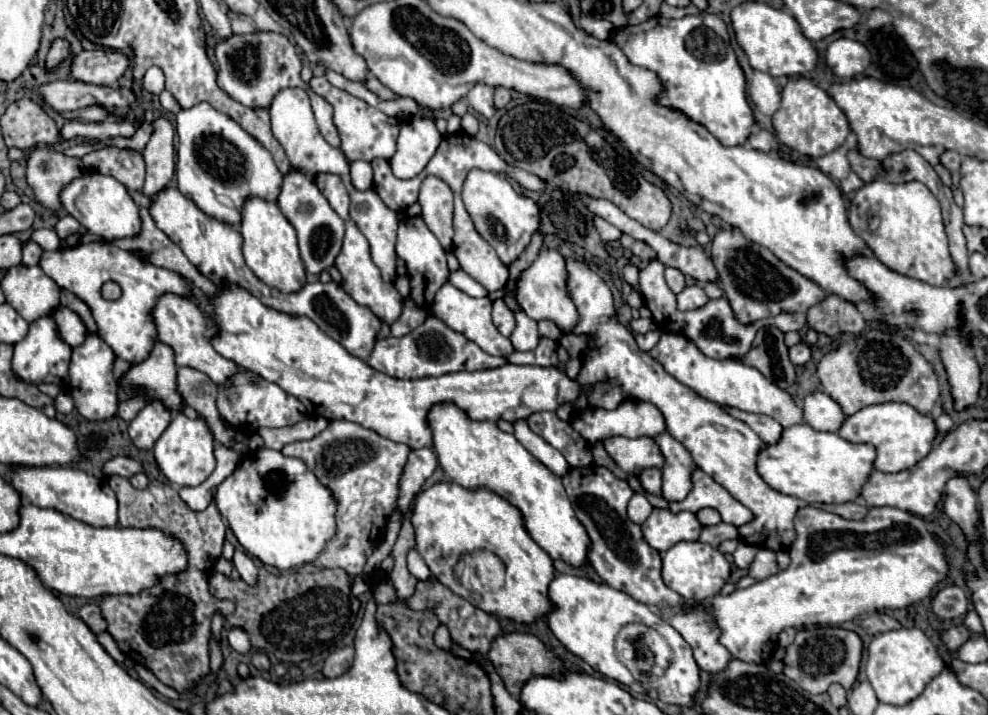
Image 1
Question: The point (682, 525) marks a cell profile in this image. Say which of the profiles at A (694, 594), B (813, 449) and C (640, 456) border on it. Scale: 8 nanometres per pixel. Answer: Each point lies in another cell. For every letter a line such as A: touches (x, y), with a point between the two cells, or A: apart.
A: touches (679, 542)
B: apart
C: apart

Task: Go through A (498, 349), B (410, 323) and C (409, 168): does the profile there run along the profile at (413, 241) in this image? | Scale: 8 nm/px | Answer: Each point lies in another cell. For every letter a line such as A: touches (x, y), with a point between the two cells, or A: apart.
A: touches (435, 294)
B: touches (417, 304)
C: apart

